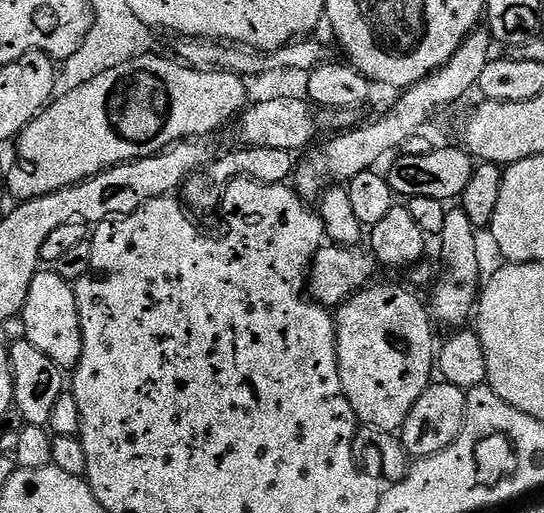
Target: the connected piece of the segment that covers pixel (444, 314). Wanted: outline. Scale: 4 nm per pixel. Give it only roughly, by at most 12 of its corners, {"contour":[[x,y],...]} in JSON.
{"contour":[[449,208],[430,313],[469,324],[482,288],[478,230]]}

